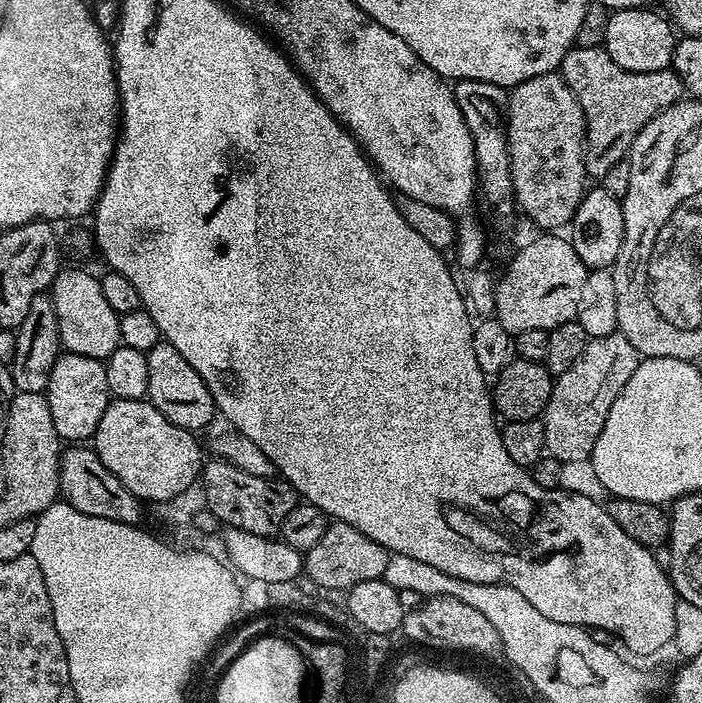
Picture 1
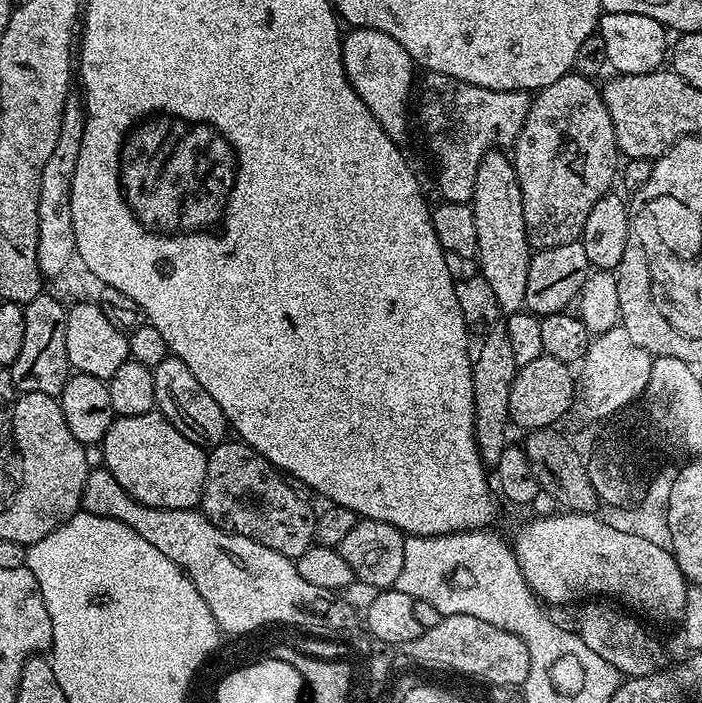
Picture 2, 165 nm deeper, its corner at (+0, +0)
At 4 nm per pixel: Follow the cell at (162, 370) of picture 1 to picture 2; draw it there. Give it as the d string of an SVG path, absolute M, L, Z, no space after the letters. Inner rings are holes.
M170 354L152 369L152 377L156 408L179 432L186 434L190 442L194 442L199 448L205 450L211 450L216 445L225 443L230 432L228 419L225 418L218 402L214 402L214 398L210 398L210 394L206 394L206 389L199 384L198 378L194 378L186 362Z

